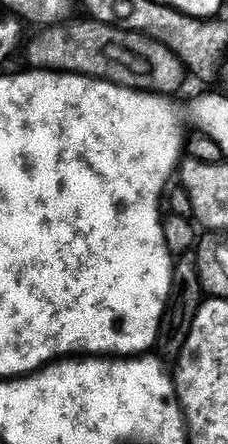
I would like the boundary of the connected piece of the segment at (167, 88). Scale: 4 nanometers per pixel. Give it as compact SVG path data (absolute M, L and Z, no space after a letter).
M63 21L53 27L39 30L38 36L27 42L27 68L35 71L56 71L67 75L85 75L117 87L133 91L146 91L150 95L174 97L182 87L184 68L181 61L160 41L128 31L125 26L113 23L70 23Z

